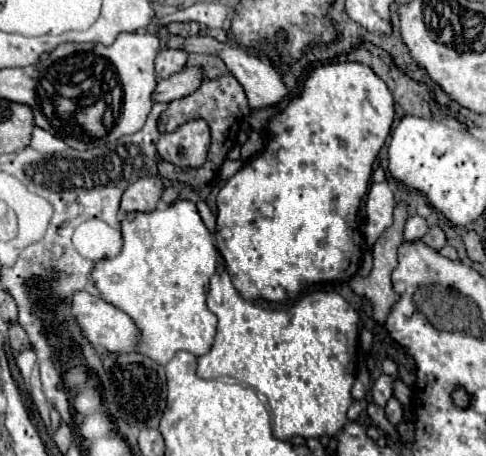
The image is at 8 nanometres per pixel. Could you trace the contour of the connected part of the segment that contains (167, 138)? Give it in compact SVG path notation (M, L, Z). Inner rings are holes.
M203 119L181 125L173 133L163 133L157 151L163 159L181 167L201 167L209 147L209 127Z

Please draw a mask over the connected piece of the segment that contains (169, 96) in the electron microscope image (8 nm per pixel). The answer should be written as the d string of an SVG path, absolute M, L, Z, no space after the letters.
M189 67L183 69L181 73L171 75L169 79L163 79L157 83L155 91L153 91L153 101L165 101L171 103L173 99L181 99L185 95L189 95L191 91L195 91L199 87L199 83L203 81L203 75L197 67Z

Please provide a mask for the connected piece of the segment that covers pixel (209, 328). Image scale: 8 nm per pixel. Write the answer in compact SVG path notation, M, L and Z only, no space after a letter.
M159 201L151 213L127 213L127 217L121 221L121 235L121 253L97 261L91 271L91 281L95 283L103 301L127 313L137 325L141 333L137 351L153 361L159 361L159 365L165 365L177 351L189 351L195 357L207 353L213 345L217 327L217 317L207 309L207 289L217 267L217 249L213 235L199 217L197 205L191 201L175 201L171 204Z

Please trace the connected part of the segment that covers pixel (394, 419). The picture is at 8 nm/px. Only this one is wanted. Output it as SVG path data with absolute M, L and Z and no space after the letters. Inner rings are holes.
M393 397L387 405L385 405L385 413L387 413L387 419L393 423L393 425L397 425L399 421L401 421L401 417L403 417L403 411L401 411L401 403Z

